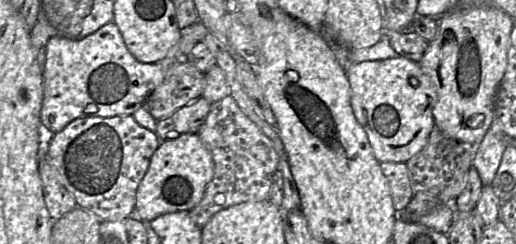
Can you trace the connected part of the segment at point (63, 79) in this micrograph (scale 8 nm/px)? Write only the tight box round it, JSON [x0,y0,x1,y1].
[41,21,206,134]

